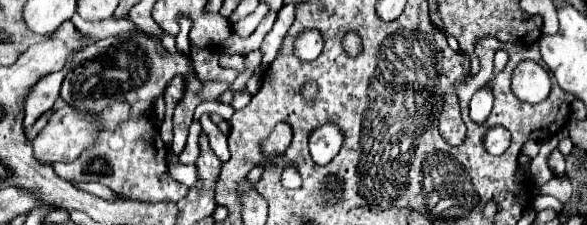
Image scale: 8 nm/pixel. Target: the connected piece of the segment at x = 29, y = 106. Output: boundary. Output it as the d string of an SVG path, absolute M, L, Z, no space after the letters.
M74 53L68 56L65 67L54 74L48 74L46 78L42 78L38 82L38 86L34 86L34 90L30 90L30 94L26 94L26 102L24 102L24 128L30 128L44 112L52 110L60 94L60 88L66 74L70 71L71 61Z

